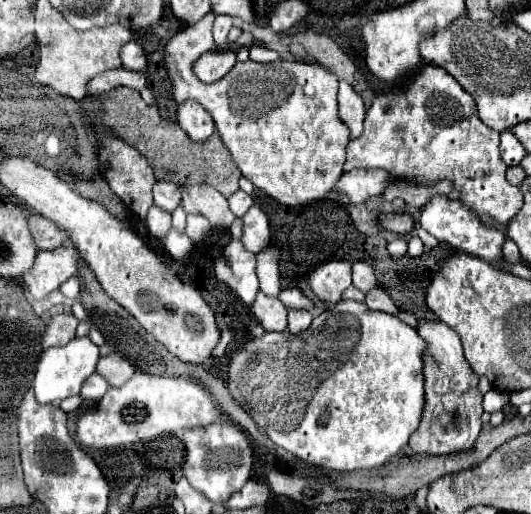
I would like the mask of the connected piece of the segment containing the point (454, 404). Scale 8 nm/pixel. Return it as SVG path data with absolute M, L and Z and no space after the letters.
M418 321L418 335L426 341L426 353L422 357L424 371L424 411L418 429L410 437L410 447L416 455L444 455L464 451L472 447L482 429L482 393L478 387L478 375L466 363L460 337L442 321Z

